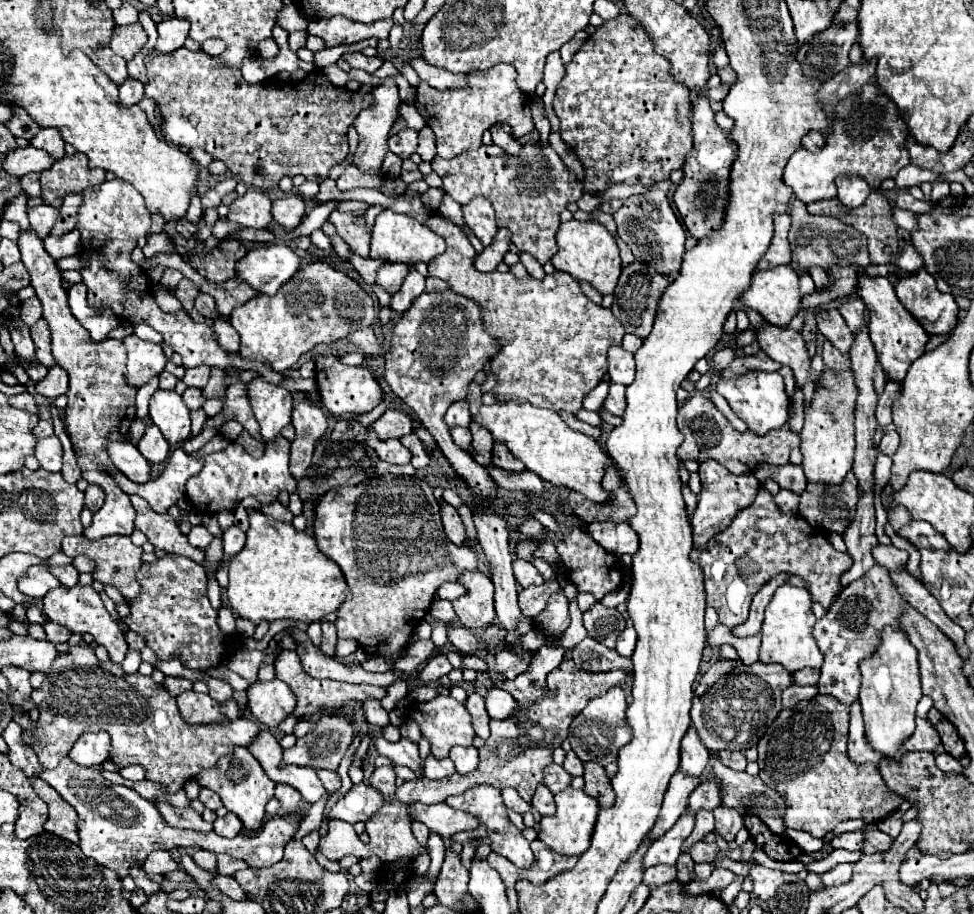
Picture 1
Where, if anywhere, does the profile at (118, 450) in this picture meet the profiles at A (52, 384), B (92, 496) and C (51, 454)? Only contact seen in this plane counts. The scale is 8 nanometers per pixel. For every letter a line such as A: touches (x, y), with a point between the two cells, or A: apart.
A: apart
B: apart
C: apart

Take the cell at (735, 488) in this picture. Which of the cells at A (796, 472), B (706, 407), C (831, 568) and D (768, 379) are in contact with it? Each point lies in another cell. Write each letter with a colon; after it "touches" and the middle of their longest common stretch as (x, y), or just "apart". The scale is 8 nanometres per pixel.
A: touches (757, 477)
B: touches (725, 467)
C: touches (731, 521)
D: apart

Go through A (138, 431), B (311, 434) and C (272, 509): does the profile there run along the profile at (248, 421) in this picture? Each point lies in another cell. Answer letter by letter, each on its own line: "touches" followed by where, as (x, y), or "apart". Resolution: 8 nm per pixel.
A: apart
B: apart
C: apart

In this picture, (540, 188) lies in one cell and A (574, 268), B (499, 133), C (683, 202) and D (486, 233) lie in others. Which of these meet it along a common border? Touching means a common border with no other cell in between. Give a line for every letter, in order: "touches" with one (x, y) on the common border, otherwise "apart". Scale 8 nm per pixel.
A: touches (556, 241)
B: touches (505, 150)
C: apart
D: touches (489, 203)

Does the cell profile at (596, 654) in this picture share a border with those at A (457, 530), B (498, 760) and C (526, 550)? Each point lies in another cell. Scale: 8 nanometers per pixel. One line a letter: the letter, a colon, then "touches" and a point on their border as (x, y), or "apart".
A: apart
B: touches (598, 671)
C: apart

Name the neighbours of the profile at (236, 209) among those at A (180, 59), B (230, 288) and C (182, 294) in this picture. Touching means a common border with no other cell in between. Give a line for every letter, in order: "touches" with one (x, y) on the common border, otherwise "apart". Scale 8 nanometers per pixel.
A: touches (258, 188)
B: apart
C: apart

